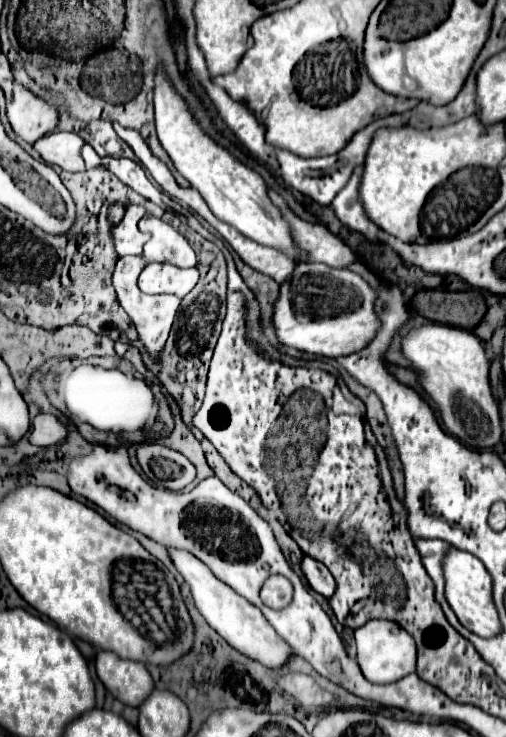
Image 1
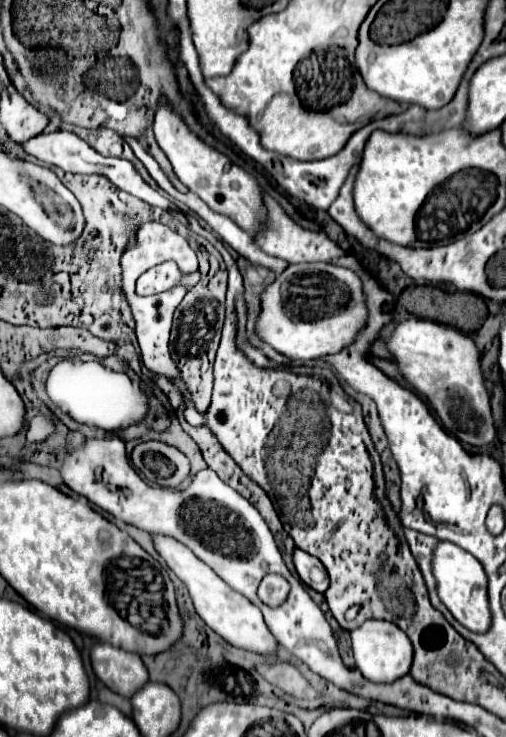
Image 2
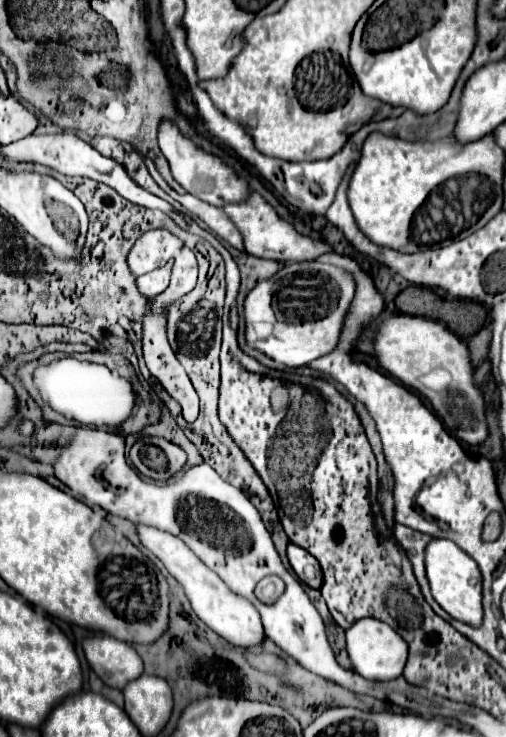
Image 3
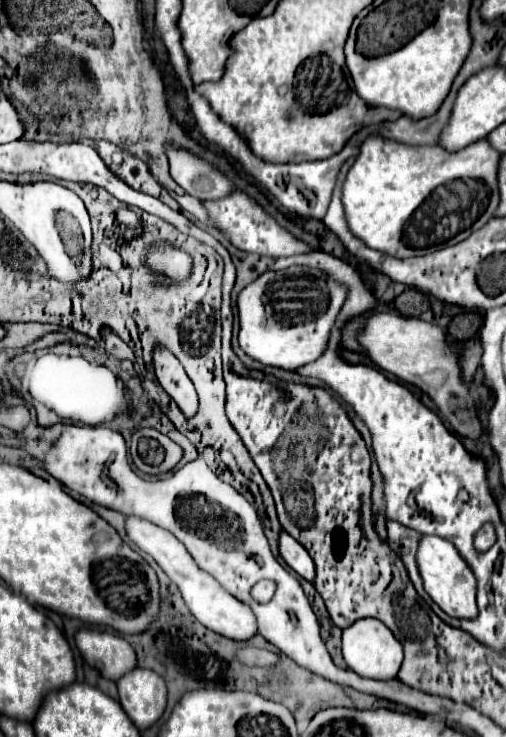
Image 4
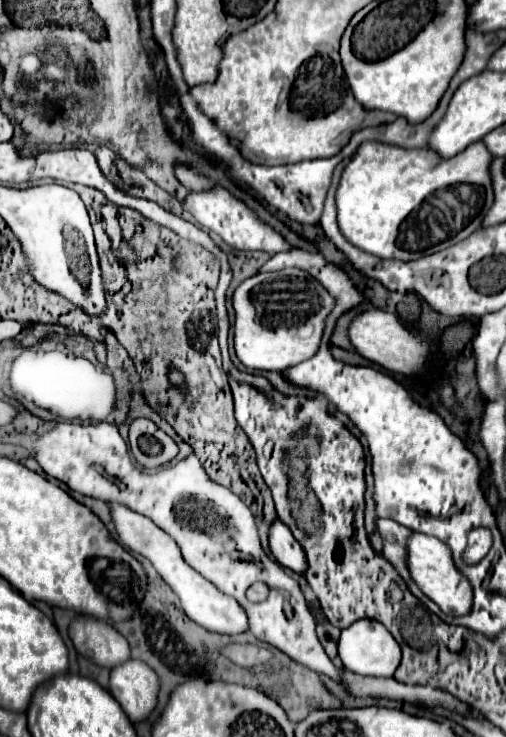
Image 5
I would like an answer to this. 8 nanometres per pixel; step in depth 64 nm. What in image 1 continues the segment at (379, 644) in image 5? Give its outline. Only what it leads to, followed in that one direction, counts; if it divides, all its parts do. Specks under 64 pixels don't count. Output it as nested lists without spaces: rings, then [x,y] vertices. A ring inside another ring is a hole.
[[[370,620],[358,628],[354,636],[358,644],[358,664],[368,682],[396,682],[416,670],[416,642],[400,624],[392,620]]]

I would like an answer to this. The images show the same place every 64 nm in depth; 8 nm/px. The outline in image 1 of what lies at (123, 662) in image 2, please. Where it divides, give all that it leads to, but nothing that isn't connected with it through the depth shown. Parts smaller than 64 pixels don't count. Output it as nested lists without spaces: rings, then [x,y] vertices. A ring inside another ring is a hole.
[[[98,652],[96,674],[116,700],[132,708],[138,708],[140,700],[154,688],[154,680],[144,664],[122,660],[114,652]]]

